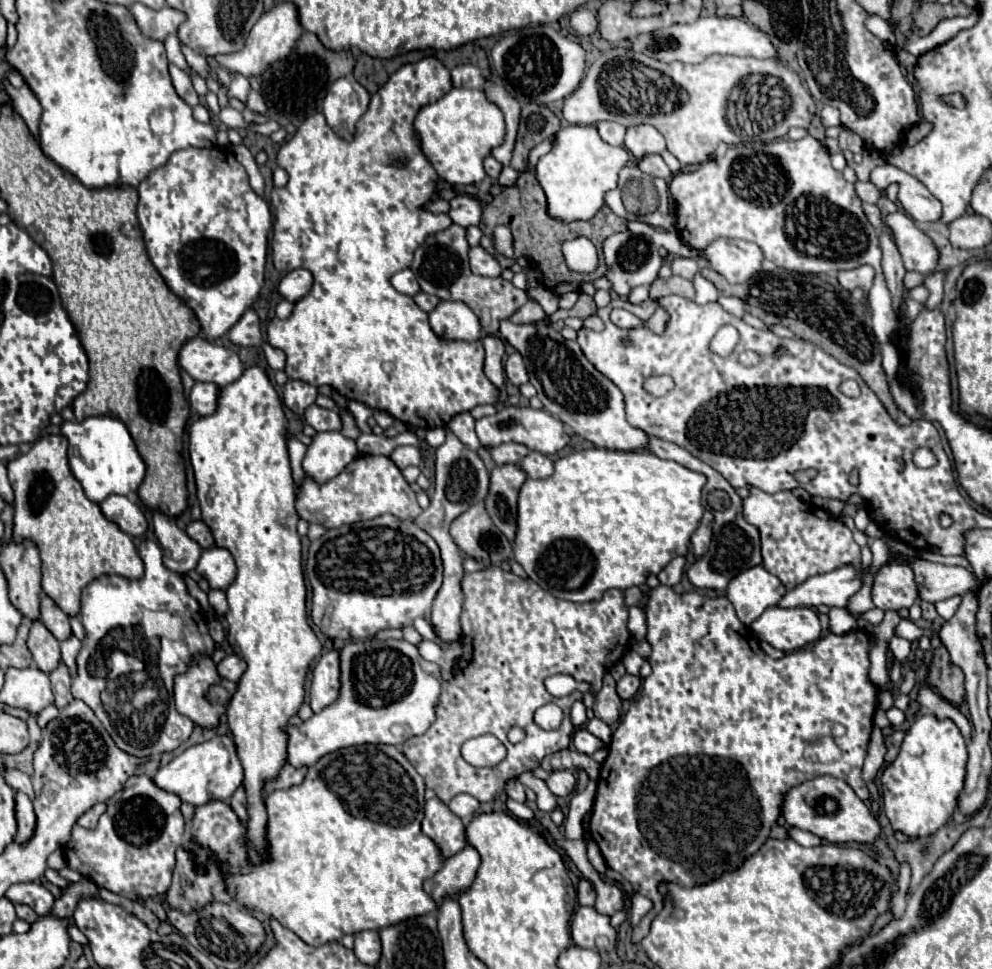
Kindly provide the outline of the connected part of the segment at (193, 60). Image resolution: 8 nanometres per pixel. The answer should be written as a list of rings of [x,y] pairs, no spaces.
[[[182,45],[182,53],[184,53],[184,57],[186,57],[186,61],[188,61],[188,65],[192,65],[202,77],[206,77],[208,75],[208,63],[206,63],[206,59],[200,55],[200,53],[196,53],[194,49],[190,49],[188,45]]]

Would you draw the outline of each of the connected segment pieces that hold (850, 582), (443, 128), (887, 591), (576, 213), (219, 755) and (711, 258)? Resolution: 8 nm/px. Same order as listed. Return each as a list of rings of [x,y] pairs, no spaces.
[[[846,565],[830,573],[814,575],[806,579],[806,583],[788,591],[782,597],[782,603],[778,605],[780,607],[818,607],[820,603],[824,603],[828,607],[846,607],[848,599],[860,591],[866,575],[868,571],[864,571],[858,565]]]
[[[450,89],[442,99],[424,105],[418,111],[414,129],[438,179],[450,185],[470,185],[480,183],[486,177],[482,161],[490,155],[492,147],[502,143],[504,117],[502,111],[484,97],[482,89]]]
[[[882,565],[874,585],[872,585],[872,601],[878,609],[910,609],[918,599],[916,583],[910,567],[902,565]]]
[[[566,125],[552,141],[550,153],[542,155],[536,165],[536,177],[548,197],[548,211],[562,221],[592,219],[604,205],[604,193],[618,185],[618,173],[630,155],[622,147],[604,143],[592,125]]]
[[[216,735],[206,743],[188,747],[168,765],[160,767],[158,773],[154,775],[154,783],[158,783],[158,787],[180,795],[182,801],[188,801],[192,805],[202,805],[208,803],[210,799],[228,801],[230,795],[234,795],[234,791],[242,785],[242,781],[244,781],[244,769],[238,759],[236,743],[230,735]]]
[[[726,237],[710,243],[702,253],[710,267],[724,275],[728,283],[744,283],[760,271],[764,259],[758,245]]]

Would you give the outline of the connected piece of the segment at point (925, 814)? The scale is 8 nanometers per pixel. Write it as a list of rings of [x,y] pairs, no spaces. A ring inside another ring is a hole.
[[[934,713],[920,715],[906,731],[896,761],[882,773],[884,813],[892,829],[912,837],[928,837],[938,831],[956,809],[958,793],[964,787],[966,759],[964,737],[952,719],[938,719]]]

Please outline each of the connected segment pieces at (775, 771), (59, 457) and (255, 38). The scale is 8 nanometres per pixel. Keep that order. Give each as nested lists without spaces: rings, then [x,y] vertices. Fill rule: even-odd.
[[[656,587],[648,593],[648,603],[646,603],[646,623],[648,623],[648,633],[646,639],[652,645],[652,655],[650,655],[650,665],[652,665],[652,673],[644,679],[642,683],[642,695],[638,701],[630,703],[628,713],[624,715],[624,719],[620,721],[618,729],[612,733],[612,741],[610,741],[610,749],[608,749],[608,757],[600,767],[600,777],[598,777],[598,791],[596,791],[596,801],[594,801],[594,809],[592,809],[592,819],[590,819],[590,835],[592,839],[598,843],[604,861],[610,869],[614,869],[616,873],[620,873],[638,893],[646,895],[648,899],[652,899],[654,907],[642,917],[642,921],[634,927],[632,931],[632,941],[638,943],[640,939],[644,939],[650,931],[650,923],[652,919],[658,915],[658,911],[662,909],[662,895],[658,893],[658,883],[660,881],[674,881],[678,885],[684,887],[694,887],[694,885],[702,885],[708,883],[716,877],[720,877],[722,873],[730,871],[730,869],[738,869],[750,855],[754,855],[764,841],[768,839],[768,833],[772,829],[772,825],[776,823],[778,815],[780,815],[780,805],[782,805],[782,795],[784,791],[788,791],[790,787],[808,781],[812,777],[818,775],[832,775],[838,779],[844,779],[854,793],[868,803],[868,787],[864,785],[860,771],[868,753],[868,741],[870,741],[870,733],[872,733],[872,721],[874,721],[874,711],[878,707],[878,685],[870,681],[870,651],[872,651],[872,635],[864,629],[854,629],[846,635],[826,635],[822,639],[818,639],[810,649],[800,649],[800,651],[792,651],[786,653],[782,659],[772,659],[770,655],[766,655],[760,645],[756,635],[742,623],[738,623],[736,611],[732,607],[732,603],[726,597],[716,597],[716,599],[708,599],[702,597],[698,593],[684,593],[678,595],[674,593],[670,587]],[[842,723],[846,727],[846,733],[842,737],[834,737],[834,741],[838,743],[838,747],[842,749],[842,757],[834,763],[810,763],[802,757],[804,749],[808,743],[818,741],[824,735],[832,735],[832,725]]]
[[[46,435],[38,439],[28,453],[18,455],[16,459],[8,461],[8,479],[14,489],[14,541],[32,539],[42,557],[42,589],[44,593],[54,599],[54,603],[68,615],[78,615],[80,611],[80,593],[82,589],[100,575],[122,575],[128,579],[142,577],[144,563],[132,543],[132,537],[124,533],[116,523],[104,517],[100,505],[90,501],[84,495],[82,485],[72,475],[68,465],[68,441],[62,435]]]
[[[278,1],[274,3],[258,21],[256,25],[252,27],[248,39],[246,39],[246,45],[236,51],[236,53],[226,53],[226,55],[216,55],[214,59],[226,67],[228,71],[238,71],[242,73],[244,77],[250,77],[250,75],[260,75],[262,71],[266,71],[266,67],[270,67],[274,61],[286,57],[294,43],[298,41],[298,37],[302,35],[302,25],[300,25],[300,19],[298,19],[298,9],[294,3],[290,1]]]

